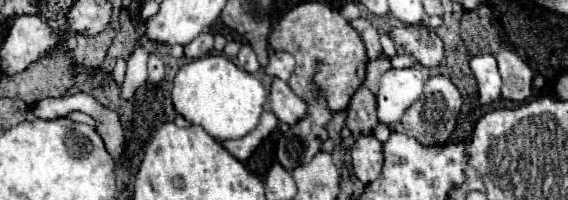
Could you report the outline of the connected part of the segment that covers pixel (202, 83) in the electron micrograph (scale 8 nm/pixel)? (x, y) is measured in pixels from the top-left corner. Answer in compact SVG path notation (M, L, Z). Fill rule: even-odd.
M208 55L186 63L174 77L174 109L192 125L204 127L214 139L240 139L250 133L262 115L266 89L250 73L238 69L224 55Z

